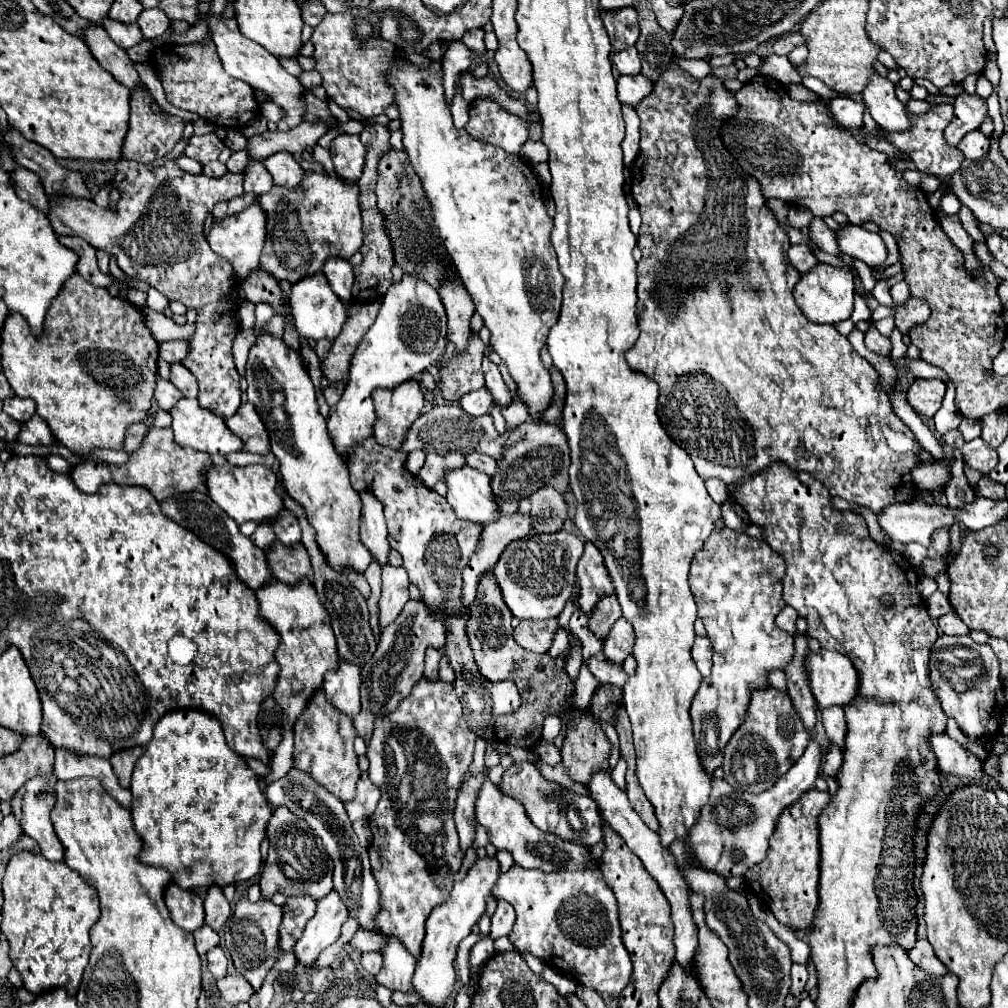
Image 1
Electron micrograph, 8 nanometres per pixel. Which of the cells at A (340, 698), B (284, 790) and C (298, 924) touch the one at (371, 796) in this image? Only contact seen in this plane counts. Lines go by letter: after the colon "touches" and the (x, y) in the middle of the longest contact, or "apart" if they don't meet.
A: apart
B: touches (346, 812)
C: apart

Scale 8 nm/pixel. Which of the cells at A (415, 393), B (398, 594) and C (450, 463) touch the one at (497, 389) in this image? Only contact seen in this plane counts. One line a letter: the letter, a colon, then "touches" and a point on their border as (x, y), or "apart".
A: apart
B: apart
C: apart

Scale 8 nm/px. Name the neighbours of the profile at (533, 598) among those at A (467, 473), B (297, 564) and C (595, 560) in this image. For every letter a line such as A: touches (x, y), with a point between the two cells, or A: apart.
A: apart
B: apart
C: touches (579, 559)

